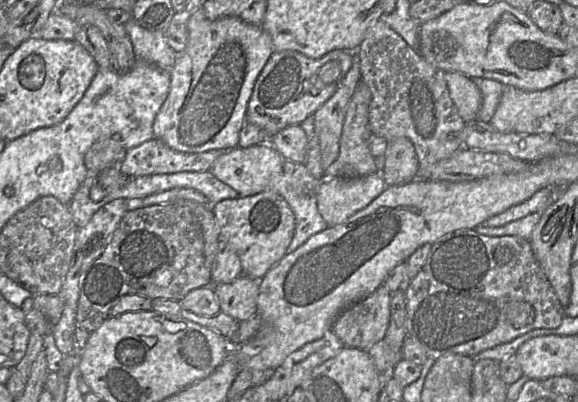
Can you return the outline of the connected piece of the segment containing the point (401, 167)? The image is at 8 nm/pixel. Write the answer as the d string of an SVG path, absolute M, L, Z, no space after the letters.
M397 138L388 141L381 177L386 185L401 185L417 178L418 160L411 141Z

